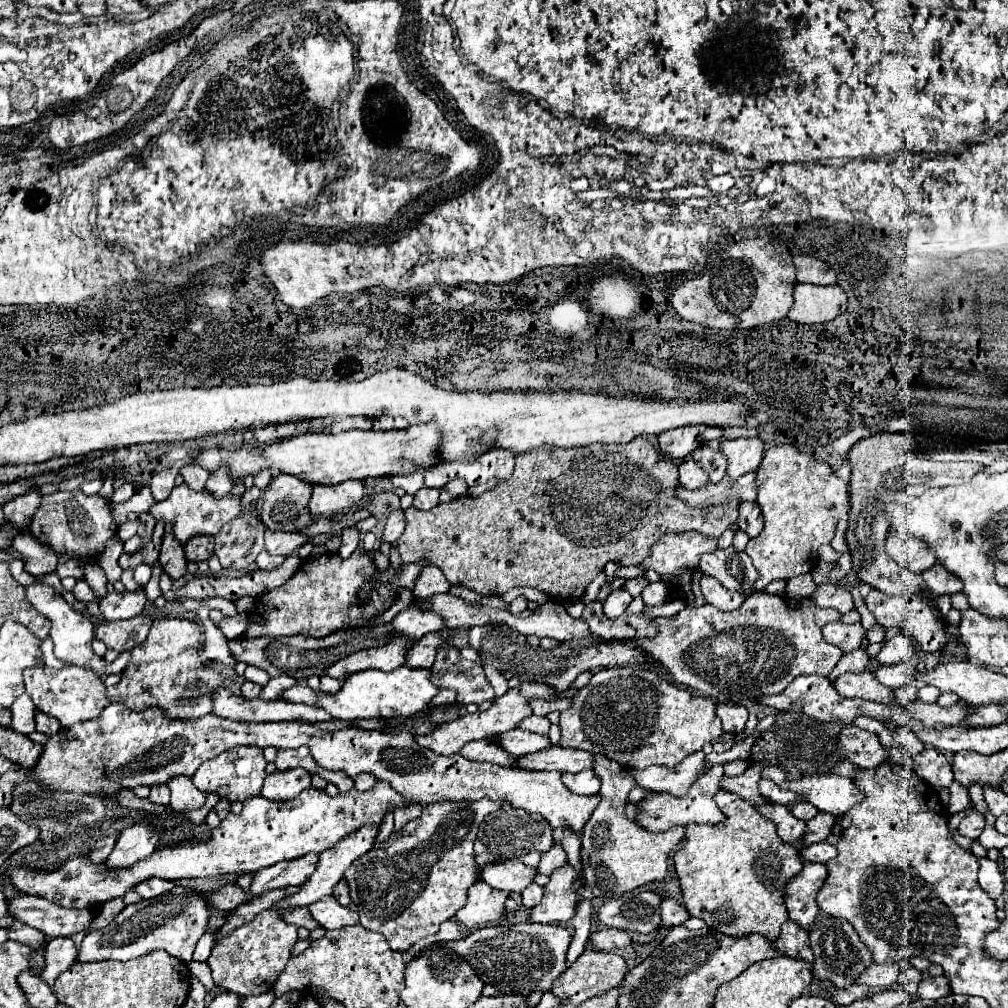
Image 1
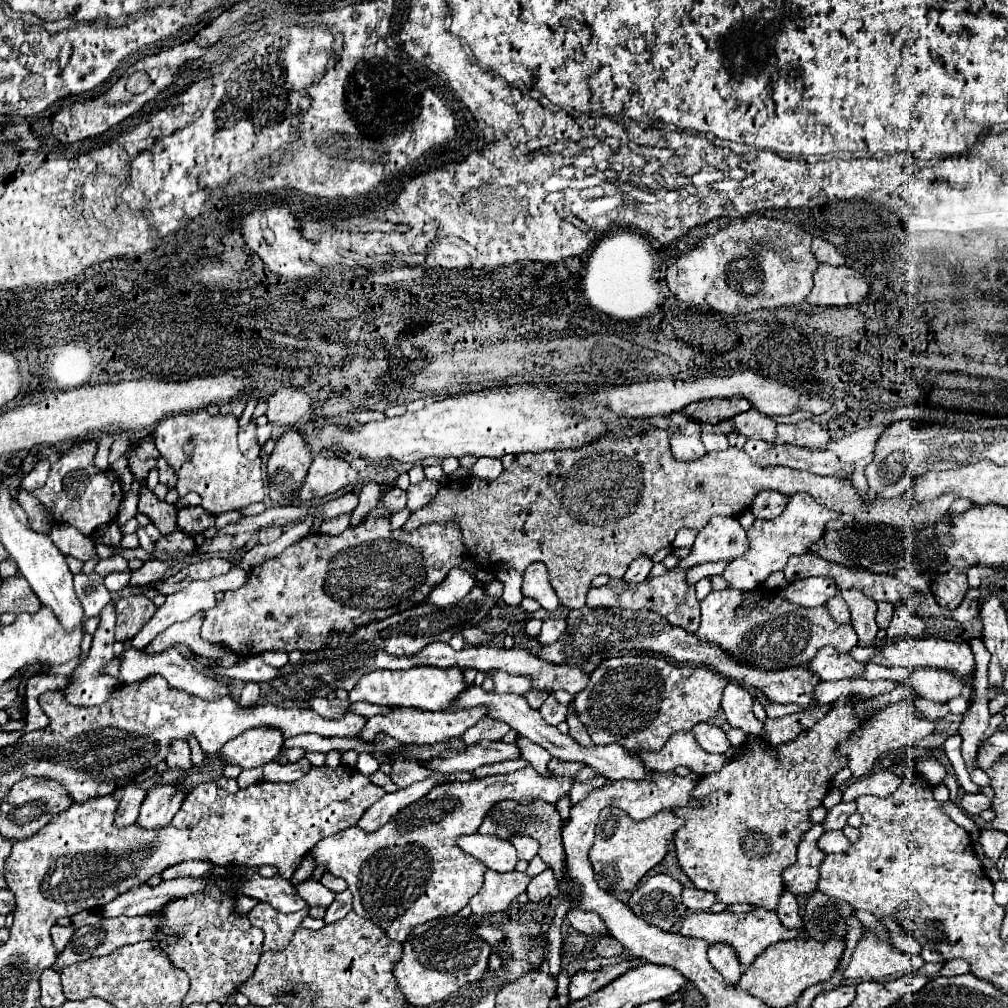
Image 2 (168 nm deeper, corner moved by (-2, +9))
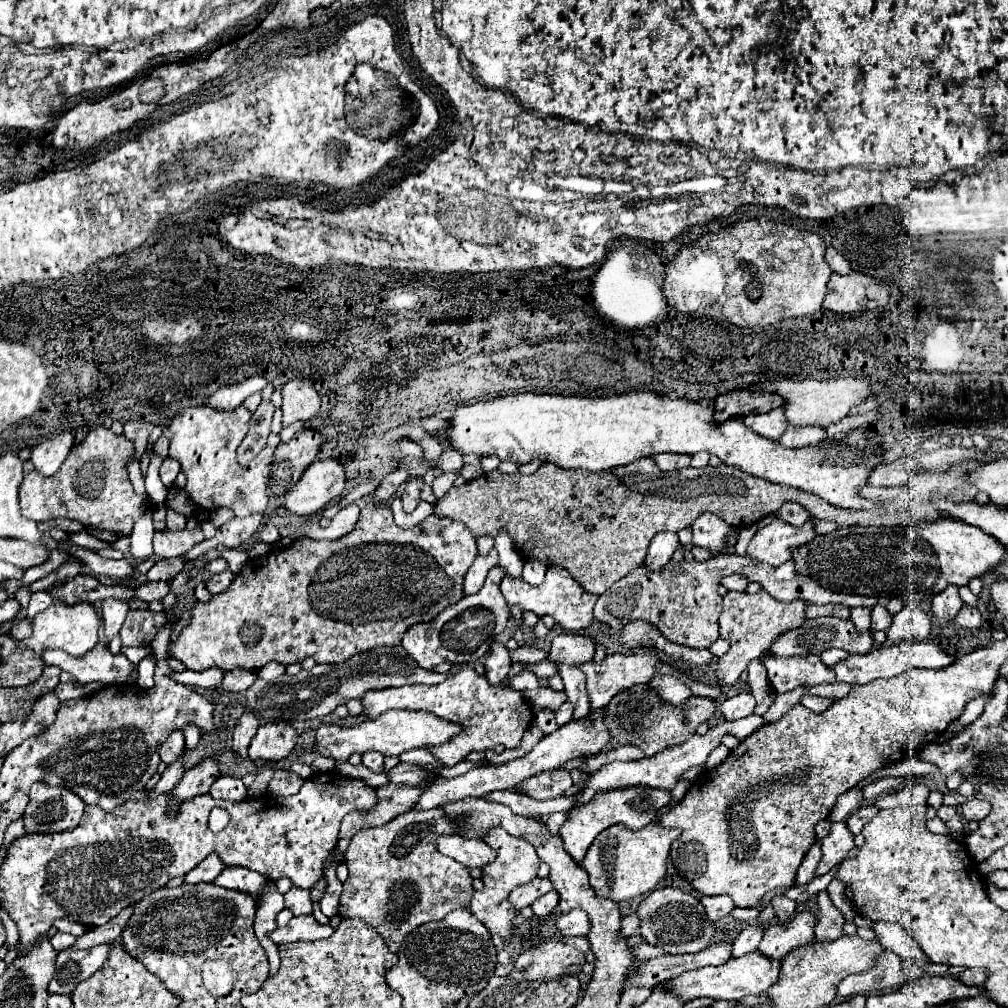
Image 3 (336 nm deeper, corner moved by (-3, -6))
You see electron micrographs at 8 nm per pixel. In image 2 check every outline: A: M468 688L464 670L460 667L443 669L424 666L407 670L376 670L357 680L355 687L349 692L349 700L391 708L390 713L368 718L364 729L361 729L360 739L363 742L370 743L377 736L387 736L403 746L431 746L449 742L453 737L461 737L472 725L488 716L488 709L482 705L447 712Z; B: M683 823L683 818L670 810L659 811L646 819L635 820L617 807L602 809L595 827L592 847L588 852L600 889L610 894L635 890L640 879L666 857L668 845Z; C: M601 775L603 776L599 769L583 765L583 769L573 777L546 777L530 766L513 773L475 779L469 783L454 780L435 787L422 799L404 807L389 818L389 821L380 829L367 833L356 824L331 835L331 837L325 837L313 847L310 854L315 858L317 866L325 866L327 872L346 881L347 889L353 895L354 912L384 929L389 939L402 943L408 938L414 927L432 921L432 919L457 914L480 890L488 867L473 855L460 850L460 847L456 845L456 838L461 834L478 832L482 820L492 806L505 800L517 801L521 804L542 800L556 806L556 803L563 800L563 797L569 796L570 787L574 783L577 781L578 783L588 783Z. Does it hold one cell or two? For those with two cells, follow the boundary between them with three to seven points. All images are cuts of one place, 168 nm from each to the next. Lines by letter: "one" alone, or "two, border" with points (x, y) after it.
A: two, border (391, 708), (417, 707), (434, 711), (446, 710)
B: one
C: one

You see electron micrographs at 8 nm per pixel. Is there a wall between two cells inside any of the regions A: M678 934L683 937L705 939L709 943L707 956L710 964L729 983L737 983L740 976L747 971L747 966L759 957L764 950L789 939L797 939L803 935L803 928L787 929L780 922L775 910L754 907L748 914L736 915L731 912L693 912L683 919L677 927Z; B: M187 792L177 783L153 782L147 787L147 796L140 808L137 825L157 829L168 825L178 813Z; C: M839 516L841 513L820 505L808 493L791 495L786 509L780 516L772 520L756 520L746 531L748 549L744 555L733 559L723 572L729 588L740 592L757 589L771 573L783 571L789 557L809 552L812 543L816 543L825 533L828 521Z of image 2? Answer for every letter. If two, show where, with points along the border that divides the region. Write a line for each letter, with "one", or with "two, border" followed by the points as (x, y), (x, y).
A: two, border (709, 945), (726, 942), (733, 948), (739, 962), (746, 966)
B: one
C: one

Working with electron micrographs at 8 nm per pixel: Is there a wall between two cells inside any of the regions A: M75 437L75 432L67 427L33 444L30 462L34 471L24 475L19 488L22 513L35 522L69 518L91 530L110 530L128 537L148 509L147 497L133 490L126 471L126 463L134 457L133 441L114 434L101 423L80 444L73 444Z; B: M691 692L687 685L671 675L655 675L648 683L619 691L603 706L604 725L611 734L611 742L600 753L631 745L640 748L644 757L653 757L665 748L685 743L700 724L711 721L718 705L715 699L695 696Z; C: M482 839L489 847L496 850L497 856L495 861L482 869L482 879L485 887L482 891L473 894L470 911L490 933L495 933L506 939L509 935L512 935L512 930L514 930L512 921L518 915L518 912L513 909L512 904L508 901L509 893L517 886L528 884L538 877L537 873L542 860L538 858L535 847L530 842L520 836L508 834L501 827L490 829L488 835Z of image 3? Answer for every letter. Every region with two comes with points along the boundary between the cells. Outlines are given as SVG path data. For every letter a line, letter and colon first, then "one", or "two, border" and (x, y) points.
A: two, border (73, 444), (64, 460), (51, 475), (45, 476), (36, 470), (34, 471)
B: two, border (649, 683), (649, 687), (655, 690), (663, 701), (671, 705), (678, 705), (691, 696)
C: one

